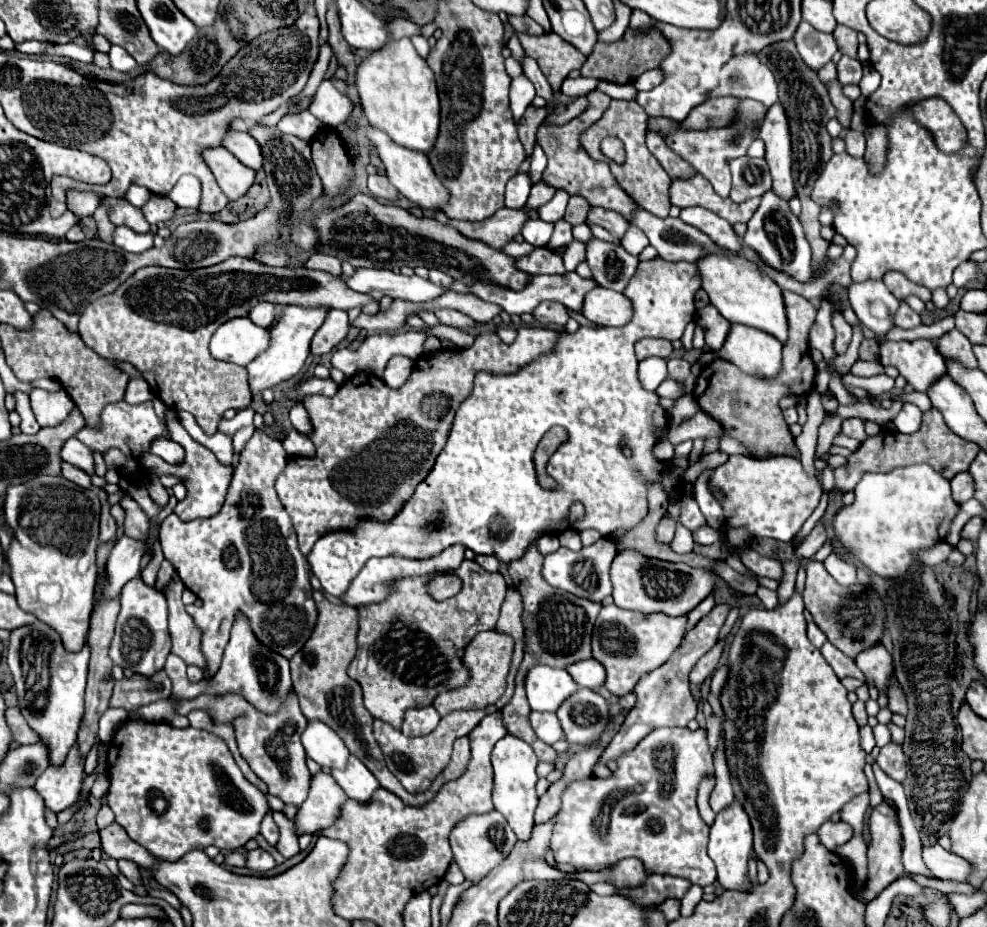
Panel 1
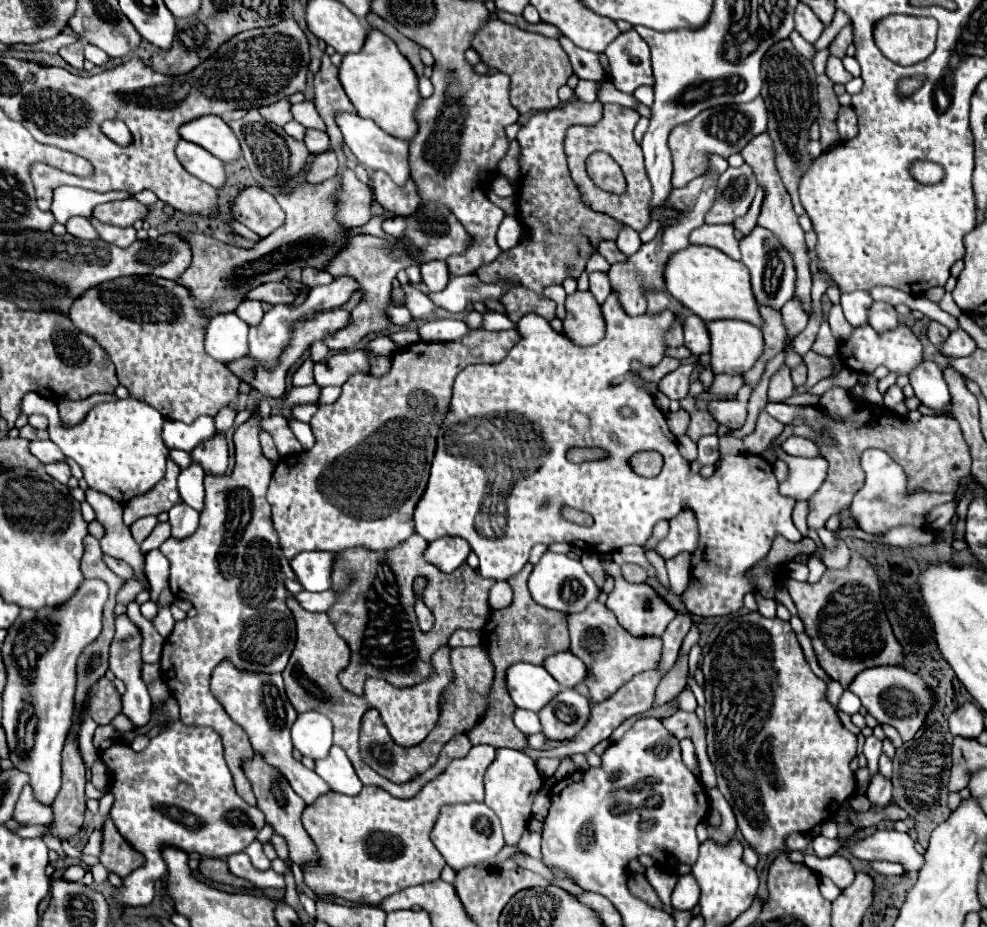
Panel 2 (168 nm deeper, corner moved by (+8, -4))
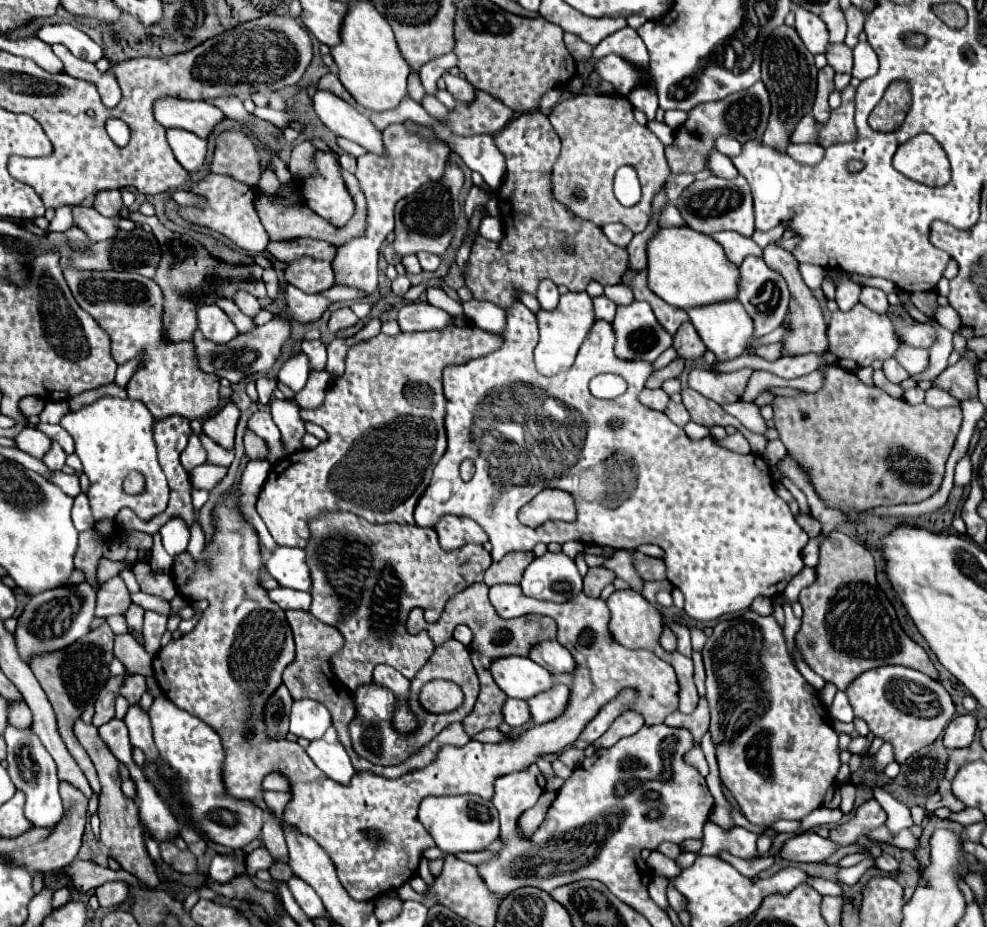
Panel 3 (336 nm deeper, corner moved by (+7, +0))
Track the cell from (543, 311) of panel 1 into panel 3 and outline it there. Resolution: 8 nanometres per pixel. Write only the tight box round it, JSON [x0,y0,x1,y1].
[465,110,627,310]

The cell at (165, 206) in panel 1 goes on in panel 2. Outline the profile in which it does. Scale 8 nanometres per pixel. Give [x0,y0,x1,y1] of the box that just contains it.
[92,198,148,227]

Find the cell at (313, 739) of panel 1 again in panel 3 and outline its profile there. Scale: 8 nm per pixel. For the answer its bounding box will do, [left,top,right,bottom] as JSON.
[291,700,331,742]

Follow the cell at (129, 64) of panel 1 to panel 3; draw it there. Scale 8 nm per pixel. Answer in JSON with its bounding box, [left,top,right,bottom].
[37,24,103,62]

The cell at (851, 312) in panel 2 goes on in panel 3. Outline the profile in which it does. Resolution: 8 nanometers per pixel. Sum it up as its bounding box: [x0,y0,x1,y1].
[835,282,861,312]

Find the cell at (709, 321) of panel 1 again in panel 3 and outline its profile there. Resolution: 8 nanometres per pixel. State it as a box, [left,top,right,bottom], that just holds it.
[673,322,705,360]

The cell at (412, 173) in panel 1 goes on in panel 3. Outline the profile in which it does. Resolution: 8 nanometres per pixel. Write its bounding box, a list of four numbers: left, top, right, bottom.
[313,90,385,154]

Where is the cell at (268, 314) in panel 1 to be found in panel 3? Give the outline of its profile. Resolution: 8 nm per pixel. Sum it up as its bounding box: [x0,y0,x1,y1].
[233,292,261,318]

